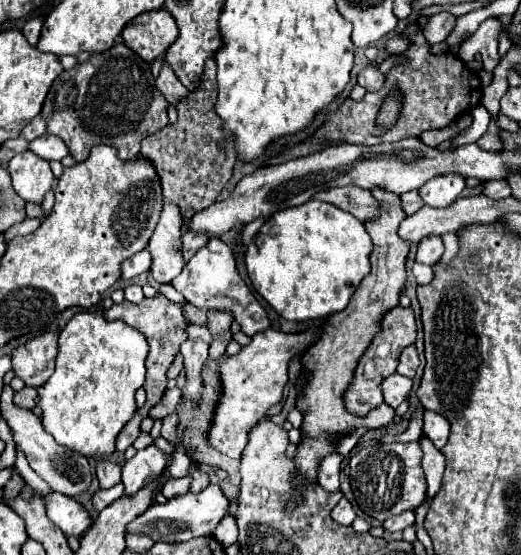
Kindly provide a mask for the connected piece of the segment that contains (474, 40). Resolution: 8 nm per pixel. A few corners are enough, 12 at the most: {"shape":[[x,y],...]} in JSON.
{"shape":[[485,19],[459,47],[458,57],[469,63],[481,54],[483,69],[499,65],[499,19]]}

